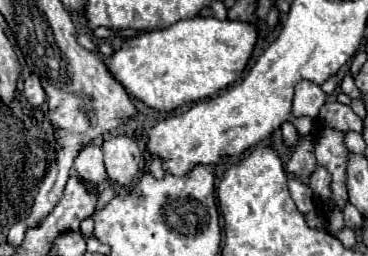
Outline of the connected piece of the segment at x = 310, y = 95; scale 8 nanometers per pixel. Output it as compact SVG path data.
M301 80L295 86L295 98L293 98L293 116L309 116L309 118L317 118L321 106L325 104L327 96L321 90L319 84L309 82L309 80Z

